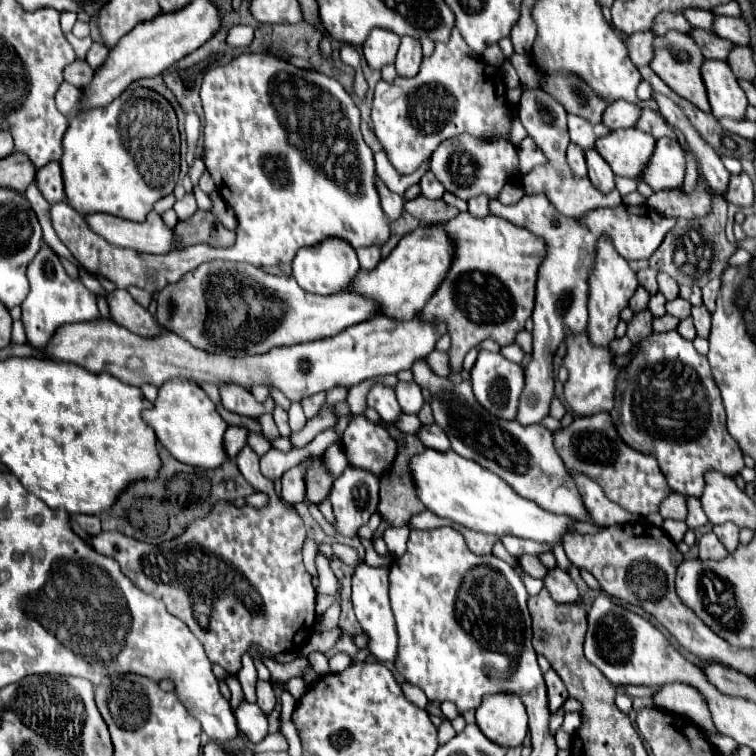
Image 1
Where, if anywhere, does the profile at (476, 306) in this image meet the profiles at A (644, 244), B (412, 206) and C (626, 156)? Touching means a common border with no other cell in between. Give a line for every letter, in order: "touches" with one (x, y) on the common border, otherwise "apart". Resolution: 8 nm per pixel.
A: touches (542, 258)
B: touches (448, 219)
C: apart

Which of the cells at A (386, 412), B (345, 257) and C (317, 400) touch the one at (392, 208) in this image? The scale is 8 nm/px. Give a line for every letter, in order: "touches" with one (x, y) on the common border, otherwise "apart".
A: apart
B: apart
C: apart

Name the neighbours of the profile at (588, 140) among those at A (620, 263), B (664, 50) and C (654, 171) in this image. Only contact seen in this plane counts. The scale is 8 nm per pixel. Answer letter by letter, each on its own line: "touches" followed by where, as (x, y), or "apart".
A: apart
B: apart
C: apart

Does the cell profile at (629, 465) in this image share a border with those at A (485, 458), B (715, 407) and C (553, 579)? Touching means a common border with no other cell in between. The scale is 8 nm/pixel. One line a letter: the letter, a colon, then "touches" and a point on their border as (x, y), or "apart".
A: touches (558, 454)
B: touches (641, 451)
C: apart

